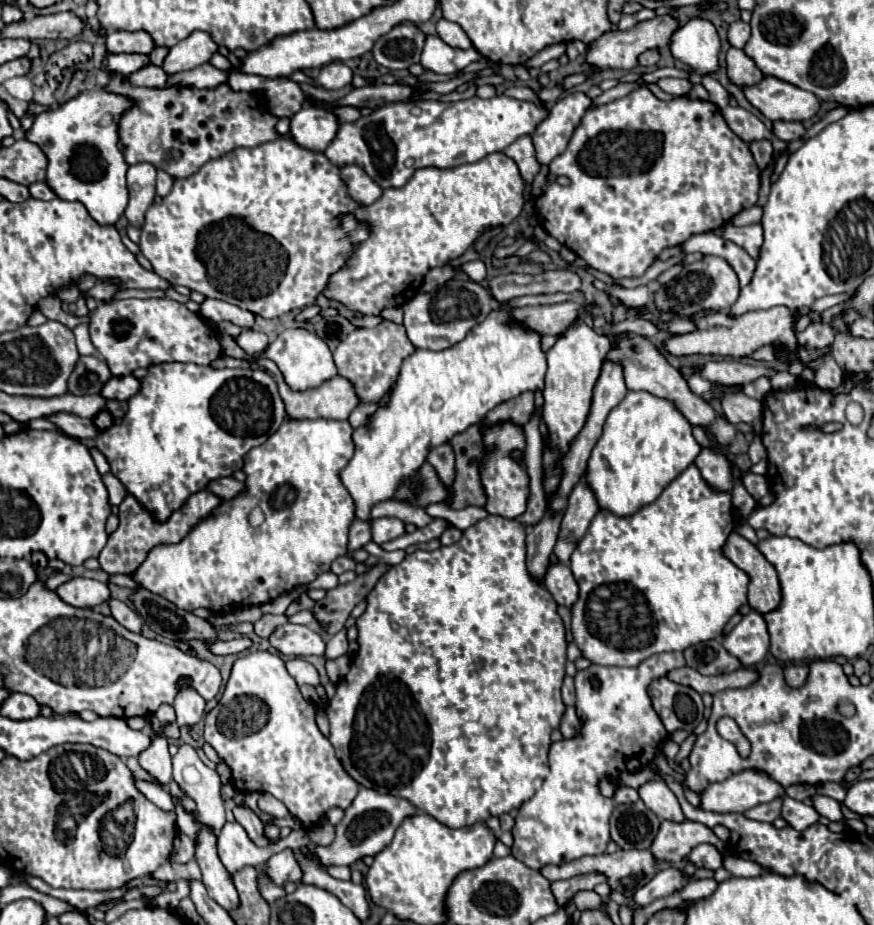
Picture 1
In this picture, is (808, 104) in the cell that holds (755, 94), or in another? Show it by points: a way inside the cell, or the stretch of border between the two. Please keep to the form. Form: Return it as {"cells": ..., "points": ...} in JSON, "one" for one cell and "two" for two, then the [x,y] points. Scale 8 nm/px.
{"cells":"one","points":[[764,97],[787,105]]}

